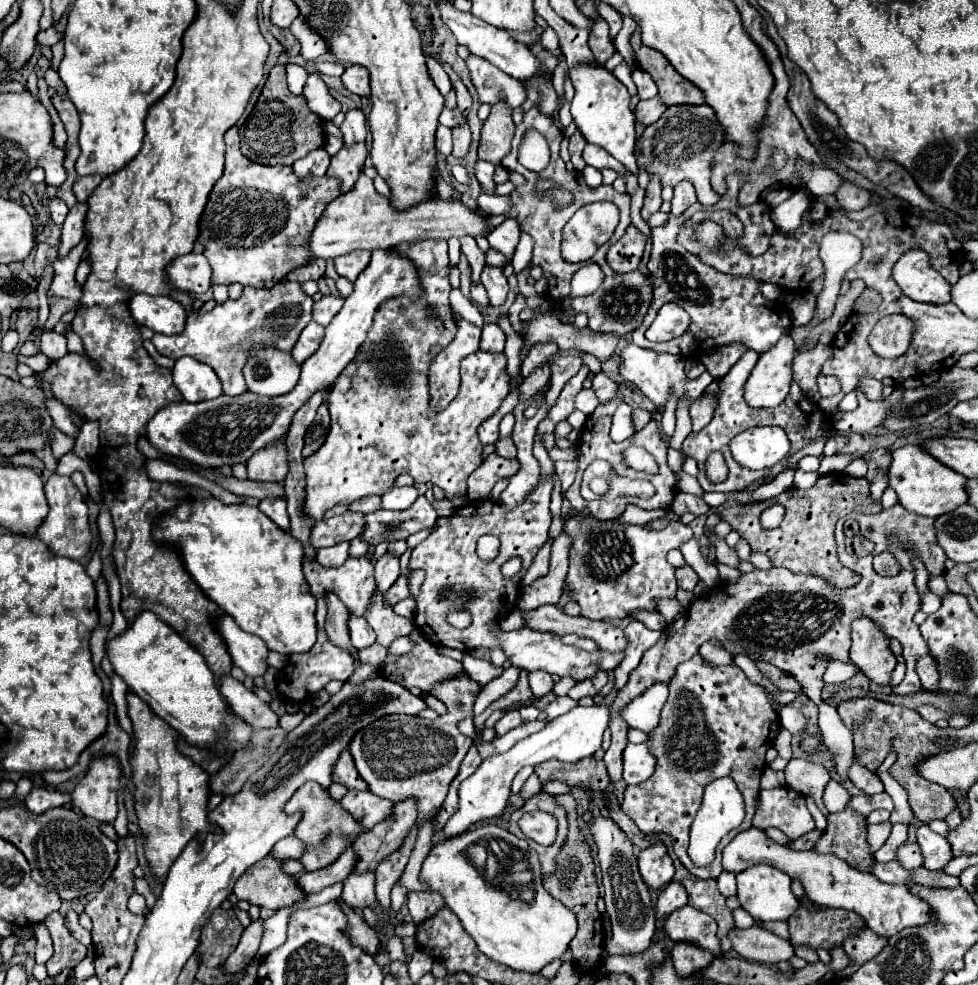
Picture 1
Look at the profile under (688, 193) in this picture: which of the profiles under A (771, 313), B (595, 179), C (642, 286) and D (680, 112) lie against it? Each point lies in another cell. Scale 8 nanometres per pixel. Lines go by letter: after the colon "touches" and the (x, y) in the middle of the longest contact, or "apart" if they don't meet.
A: touches (685, 211)
B: apart
C: apart
D: touches (691, 184)

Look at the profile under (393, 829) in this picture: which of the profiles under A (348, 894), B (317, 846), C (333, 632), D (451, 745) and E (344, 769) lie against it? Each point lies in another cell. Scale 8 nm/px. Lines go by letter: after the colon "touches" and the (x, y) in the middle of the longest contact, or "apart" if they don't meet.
A: touches (363, 872)
B: touches (354, 838)
C: apart
D: touches (417, 805)
E: apart

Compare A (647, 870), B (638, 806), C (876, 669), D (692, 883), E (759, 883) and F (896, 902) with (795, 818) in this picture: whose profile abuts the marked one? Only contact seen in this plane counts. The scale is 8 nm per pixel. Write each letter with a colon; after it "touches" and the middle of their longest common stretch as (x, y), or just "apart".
A: apart
B: touches (755, 807)
C: apart
D: apart
E: apart
F: touches (757, 827)

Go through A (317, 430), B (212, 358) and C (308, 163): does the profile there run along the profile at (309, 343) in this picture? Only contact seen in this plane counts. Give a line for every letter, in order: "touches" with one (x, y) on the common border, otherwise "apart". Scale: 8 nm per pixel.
A: apart
B: touches (299, 335)
C: apart

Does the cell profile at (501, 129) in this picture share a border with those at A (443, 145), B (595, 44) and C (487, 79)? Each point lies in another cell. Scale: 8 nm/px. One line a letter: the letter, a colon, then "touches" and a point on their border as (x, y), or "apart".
A: apart
B: apart
C: touches (503, 103)

